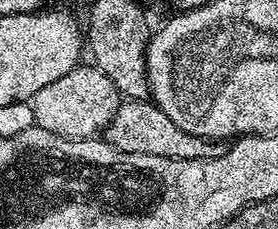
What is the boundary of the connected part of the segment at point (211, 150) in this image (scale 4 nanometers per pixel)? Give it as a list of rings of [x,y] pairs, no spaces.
[[[150,99],[145,101],[123,100],[118,106],[118,114],[106,124],[104,140],[125,153],[160,155],[168,159],[219,157],[224,155],[228,148],[225,140],[213,141],[200,135],[192,135],[176,127],[176,123],[172,123],[172,119],[168,119],[168,115],[164,115],[164,111]]]

